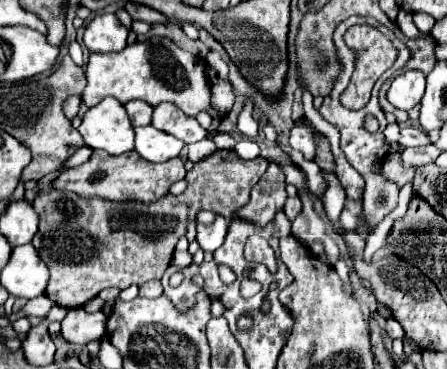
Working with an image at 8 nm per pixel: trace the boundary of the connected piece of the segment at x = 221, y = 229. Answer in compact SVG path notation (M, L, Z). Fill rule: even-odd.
M216 214L216 220L208 226L198 226L196 240L200 242L200 248L206 252L214 252L218 246L222 246L224 236L228 230L228 220L220 214Z

